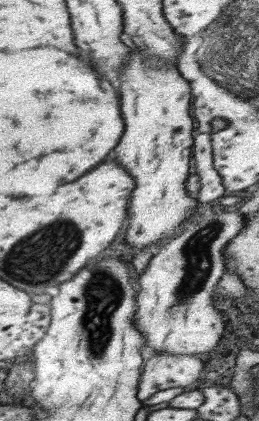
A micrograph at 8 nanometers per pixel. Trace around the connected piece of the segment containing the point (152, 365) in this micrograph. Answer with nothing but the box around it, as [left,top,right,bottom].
[137,353,204,403]

